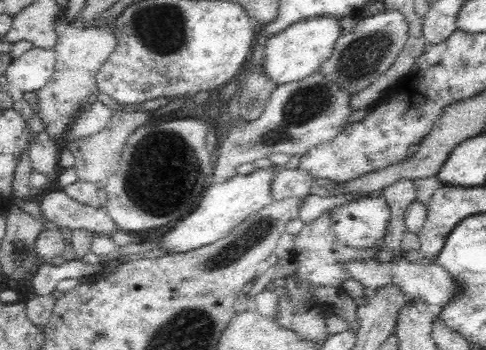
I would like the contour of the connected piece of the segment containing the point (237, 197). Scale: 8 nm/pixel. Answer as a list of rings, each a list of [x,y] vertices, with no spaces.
[[[274,165],[262,168],[262,170],[256,169],[252,174],[246,176],[232,176],[230,180],[226,180],[222,184],[209,183],[196,202],[194,210],[184,218],[180,218],[176,225],[159,240],[162,243],[161,249],[168,251],[169,254],[186,253],[224,238],[240,222],[244,222],[252,212],[258,212],[260,208],[274,202],[275,198],[272,197],[271,187],[275,175],[280,170],[282,167],[278,168]]]

